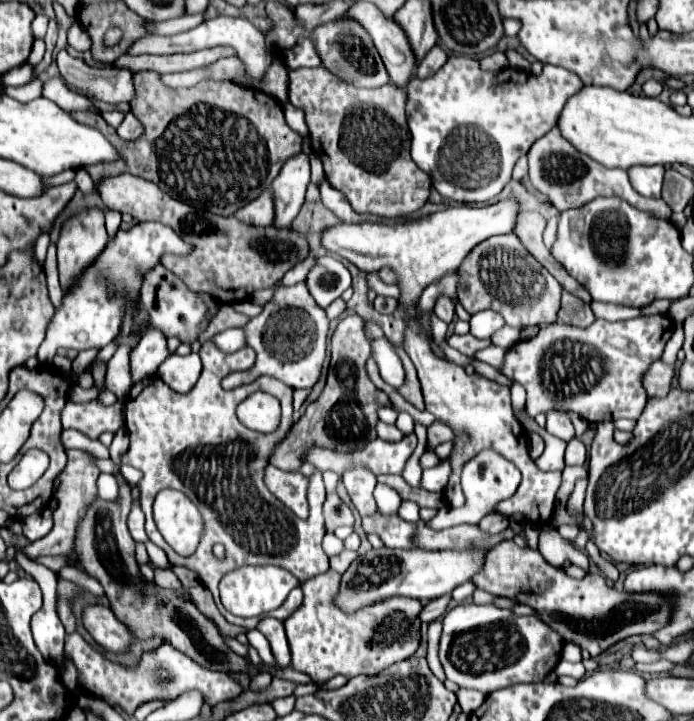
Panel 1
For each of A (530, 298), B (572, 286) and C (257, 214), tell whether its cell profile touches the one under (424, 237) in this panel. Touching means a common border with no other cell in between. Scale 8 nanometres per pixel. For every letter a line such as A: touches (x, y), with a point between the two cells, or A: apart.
A: touches (480, 242)
B: touches (516, 222)
C: apart

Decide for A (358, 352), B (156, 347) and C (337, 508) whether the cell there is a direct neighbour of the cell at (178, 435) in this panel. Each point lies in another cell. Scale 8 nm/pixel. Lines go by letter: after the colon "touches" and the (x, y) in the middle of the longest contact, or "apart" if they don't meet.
A: touches (280, 441)
B: touches (144, 378)
C: touches (322, 514)

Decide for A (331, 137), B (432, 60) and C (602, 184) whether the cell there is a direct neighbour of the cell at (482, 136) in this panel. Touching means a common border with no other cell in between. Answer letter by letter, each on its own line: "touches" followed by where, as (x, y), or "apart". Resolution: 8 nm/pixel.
A: touches (410, 141)
B: touches (433, 73)
C: touches (539, 138)

